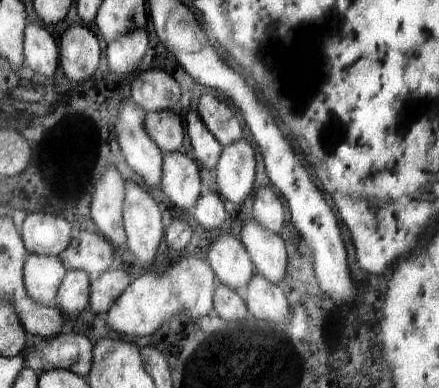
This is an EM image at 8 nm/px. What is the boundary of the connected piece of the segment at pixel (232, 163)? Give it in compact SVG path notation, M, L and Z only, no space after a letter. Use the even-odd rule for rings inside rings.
M242 137L222 148L216 168L216 181L222 199L240 205L254 194L256 160L252 146Z

